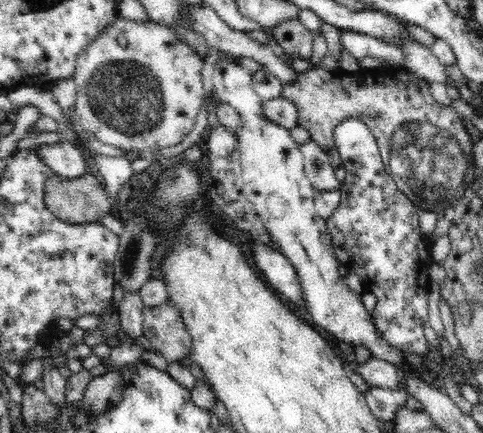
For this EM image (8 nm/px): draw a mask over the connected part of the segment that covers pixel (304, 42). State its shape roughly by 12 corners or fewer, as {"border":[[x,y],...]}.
{"border":[[298,19],[269,31],[290,55],[309,60],[312,38]]}

